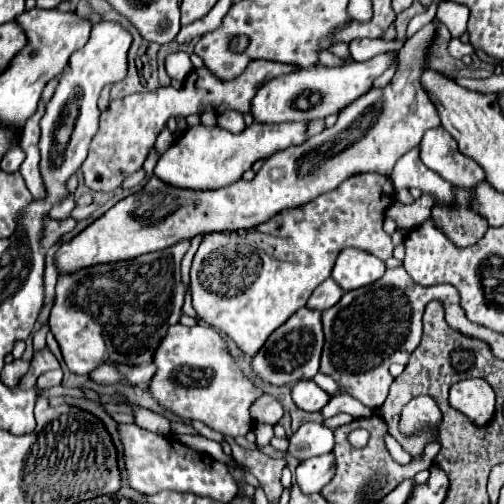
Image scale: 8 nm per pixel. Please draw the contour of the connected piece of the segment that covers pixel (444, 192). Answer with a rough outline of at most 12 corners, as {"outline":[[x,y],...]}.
{"outline":[[417,148],[397,160],[393,190],[417,188],[455,206],[455,186],[421,160]]}

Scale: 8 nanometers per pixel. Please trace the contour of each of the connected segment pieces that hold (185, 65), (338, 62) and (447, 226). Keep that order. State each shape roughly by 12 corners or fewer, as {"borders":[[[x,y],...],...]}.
{"borders":[[[187,52],[167,56],[171,78],[183,80],[193,70]],[[329,51],[319,53],[315,68],[343,66],[344,62],[355,62],[353,58],[341,60]],[[457,188],[461,212],[433,208],[435,226],[459,248],[473,246],[487,222],[469,210],[469,190]]]}

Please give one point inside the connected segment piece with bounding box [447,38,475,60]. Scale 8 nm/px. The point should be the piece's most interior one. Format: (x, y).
(457, 49)

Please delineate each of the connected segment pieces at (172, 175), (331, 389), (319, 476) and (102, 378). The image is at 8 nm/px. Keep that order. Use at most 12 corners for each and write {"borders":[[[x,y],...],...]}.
{"borders":[[[307,124],[197,126],[157,160],[175,188],[219,190],[305,142]],[[321,372],[313,380],[330,396],[338,390],[337,383]],[[333,454],[303,460],[297,484],[321,492],[335,476]],[[101,364],[91,372],[99,384],[127,382],[113,366]]]}

